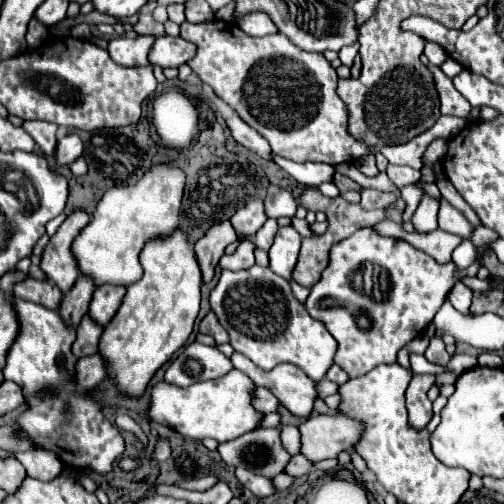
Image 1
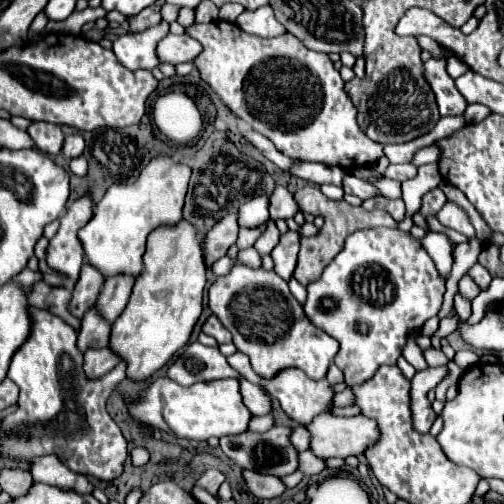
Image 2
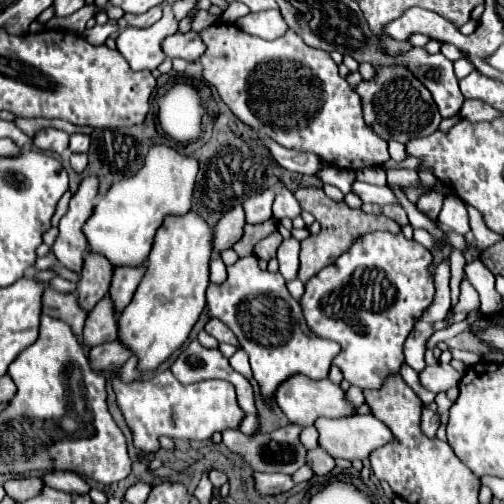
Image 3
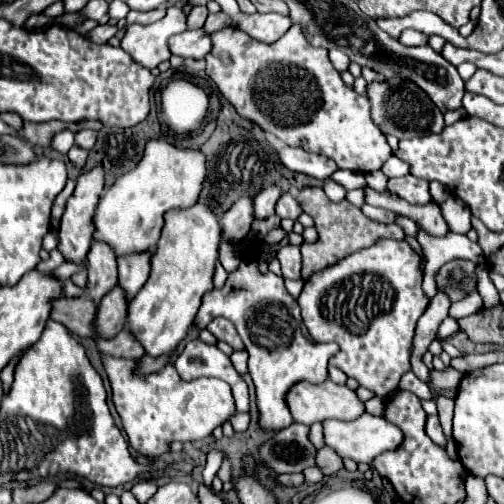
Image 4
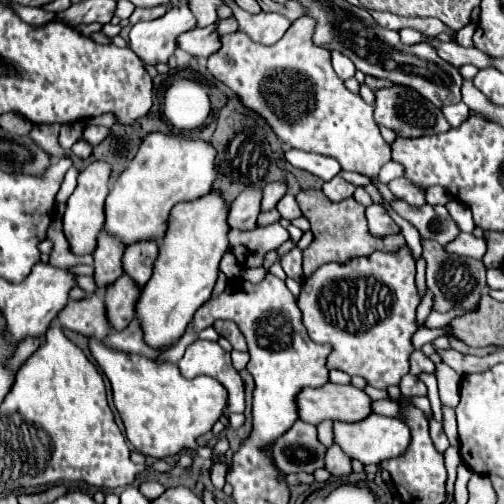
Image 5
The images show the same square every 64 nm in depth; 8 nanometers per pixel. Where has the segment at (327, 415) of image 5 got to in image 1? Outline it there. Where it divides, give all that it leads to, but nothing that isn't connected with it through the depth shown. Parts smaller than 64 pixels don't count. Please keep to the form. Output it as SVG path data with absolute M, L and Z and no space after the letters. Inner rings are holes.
M240 352L232 354L232 364L236 370L242 370L252 378L256 386L268 388L280 402L296 416L310 416L316 394L314 380L310 380L300 368L292 364L278 364L270 372L256 368L248 358Z

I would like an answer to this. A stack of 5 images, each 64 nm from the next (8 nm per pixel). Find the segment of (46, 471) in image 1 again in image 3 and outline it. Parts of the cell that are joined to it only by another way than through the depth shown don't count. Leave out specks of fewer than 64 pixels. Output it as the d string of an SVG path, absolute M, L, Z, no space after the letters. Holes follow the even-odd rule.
M50 470L42 476L42 482L46 486L64 490L64 492L76 492L76 494L88 494L90 486L86 484L86 480L82 480L78 474L68 472L68 470Z

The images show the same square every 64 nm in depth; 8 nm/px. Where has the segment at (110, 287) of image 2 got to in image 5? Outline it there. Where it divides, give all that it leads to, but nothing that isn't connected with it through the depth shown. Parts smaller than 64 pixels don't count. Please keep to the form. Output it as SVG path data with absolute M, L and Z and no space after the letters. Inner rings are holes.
M156 242L132 244L126 248L122 256L122 268L124 272L128 272L128 276L132 276L132 280L136 280L136 284L140 284L140 288L144 288L144 284L152 276L152 264L156 256L158 256Z

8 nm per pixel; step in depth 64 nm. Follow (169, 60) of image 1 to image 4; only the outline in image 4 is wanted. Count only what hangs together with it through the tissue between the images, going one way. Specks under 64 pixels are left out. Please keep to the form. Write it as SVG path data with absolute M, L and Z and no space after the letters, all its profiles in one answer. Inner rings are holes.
M186 30L182 34L168 38L168 48L174 56L204 58L210 52L212 42L204 30Z

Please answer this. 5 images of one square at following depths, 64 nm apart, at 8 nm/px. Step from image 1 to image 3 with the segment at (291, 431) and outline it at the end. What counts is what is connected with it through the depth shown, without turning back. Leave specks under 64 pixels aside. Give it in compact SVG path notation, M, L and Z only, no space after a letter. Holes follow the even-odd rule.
M314 426L304 428L304 430L300 432L300 442L302 442L306 448L316 448L316 446L318 446L318 432L316 432L316 428L314 428Z

